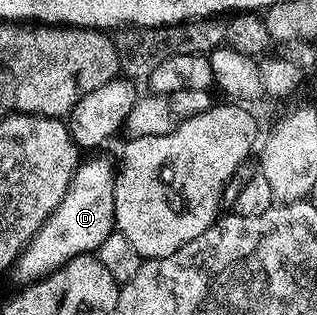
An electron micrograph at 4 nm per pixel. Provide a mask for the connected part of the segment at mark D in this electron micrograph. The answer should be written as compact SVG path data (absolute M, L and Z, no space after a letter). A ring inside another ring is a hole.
M89 156L86 158L89 158L80 163L78 165L77 171L73 174L73 182L69 186L68 192L65 193L65 196L63 200L61 201L61 204L59 208L55 210L55 212L52 213L52 216L46 220L43 228L39 230L36 236L33 237L32 241L29 242L29 245L25 247L25 253L23 255L23 263L25 262L25 266L27 269L32 270L35 276L44 276L46 274L53 273L54 270L58 270L60 266L63 264L67 264L69 261L71 261L72 258L77 258L81 254L93 254L96 250L101 247L103 244L103 240L107 240L107 236L111 233L114 233L115 230L115 223L113 220L113 213L115 212L115 204L113 203L113 184L115 181L115 166L113 163L113 166L111 163L108 162L105 158L93 158L97 156Z

